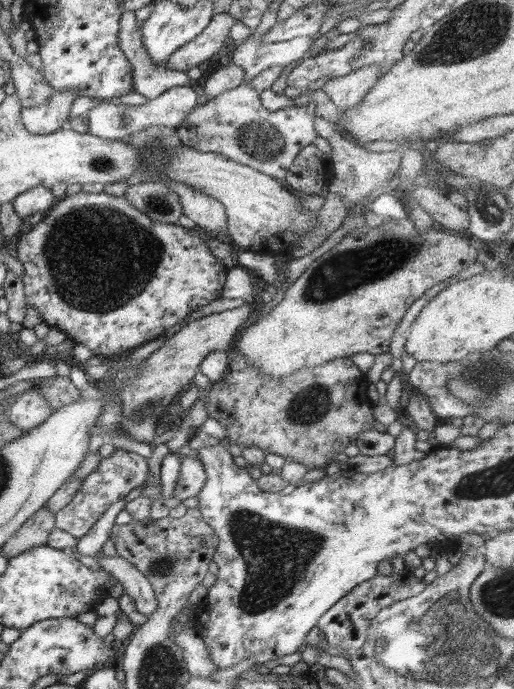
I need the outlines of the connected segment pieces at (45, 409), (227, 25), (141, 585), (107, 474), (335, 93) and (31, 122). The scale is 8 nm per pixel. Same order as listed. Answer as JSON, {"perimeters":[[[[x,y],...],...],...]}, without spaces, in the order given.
{"perimeters":[[[[35,389],[21,396],[16,395],[7,411],[9,421],[25,432],[42,424],[52,413],[44,397]]],[[[228,12],[213,16],[210,25],[195,39],[176,50],[163,65],[171,70],[188,71],[205,60],[210,60],[223,46],[227,45],[230,29],[236,19]]],[[[102,550],[96,553],[96,558],[103,570],[122,583],[125,593],[134,601],[138,614],[149,617],[158,610],[153,586],[132,563],[124,561],[118,554],[104,557]]],[[[127,448],[116,449],[110,457],[102,459],[98,468],[84,479],[73,500],[56,512],[55,528],[72,534],[77,540],[85,536],[111,505],[124,499],[130,491],[147,483],[149,478],[147,461],[147,458]]],[[[364,66],[354,73],[332,78],[322,87],[322,90],[343,113],[355,107],[378,80],[378,66]]],[[[53,90],[44,104],[22,108],[20,118],[24,129],[32,135],[52,137],[54,132],[66,127],[72,101],[78,96],[75,90]]]]}

